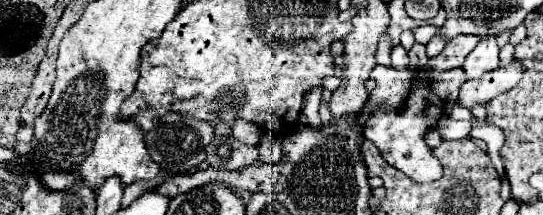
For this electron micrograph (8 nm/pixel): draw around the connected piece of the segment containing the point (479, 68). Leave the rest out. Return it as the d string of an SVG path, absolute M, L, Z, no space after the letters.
M486 37L482 39L466 57L464 69L468 73L468 79L480 79L490 69L496 69L500 63L500 47L496 43L498 37Z

